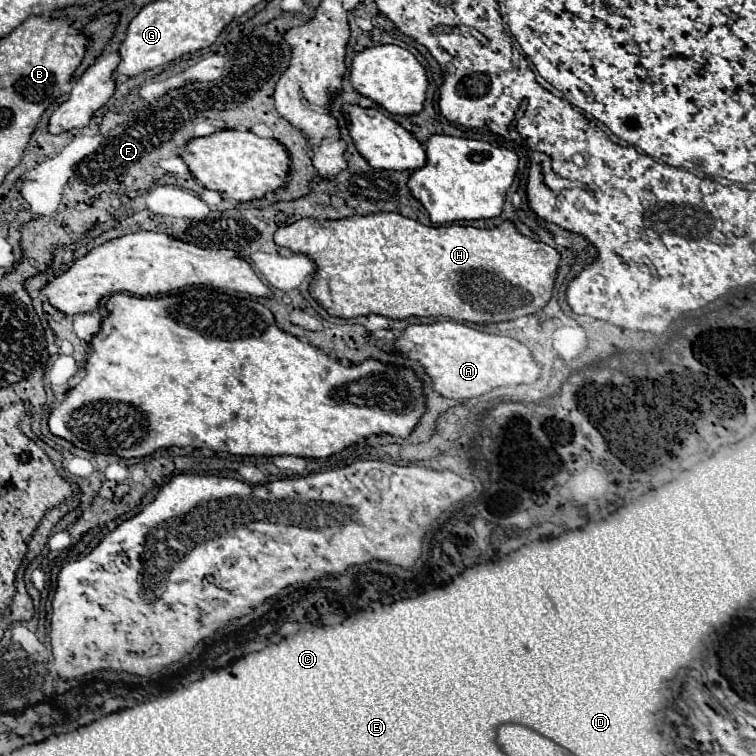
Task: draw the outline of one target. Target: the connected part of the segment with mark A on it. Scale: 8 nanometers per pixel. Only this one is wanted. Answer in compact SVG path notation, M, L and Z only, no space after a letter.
M451 320L409 324L401 336L395 338L393 350L401 352L409 360L417 360L431 378L433 390L445 398L455 400L475 398L497 386L531 384L539 376L539 366L533 362L529 348L521 342L509 336L485 334Z

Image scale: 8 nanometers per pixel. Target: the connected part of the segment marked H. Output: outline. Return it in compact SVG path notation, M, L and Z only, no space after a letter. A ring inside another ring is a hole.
M377 212L369 216L351 216L341 220L303 218L281 226L275 232L275 244L305 254L315 264L311 296L335 318L355 318L379 314L385 318L451 318L457 322L499 322L529 316L541 310L553 292L553 280L559 266L555 248L519 234L513 222L495 228L473 228L461 224L425 226L395 212ZM317 280L327 282L327 290L317 290Z

